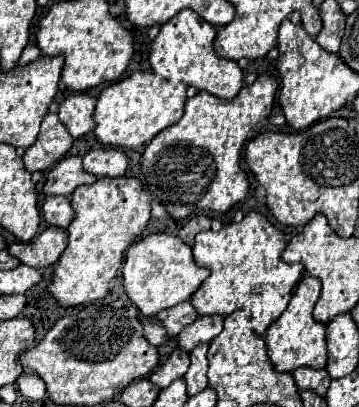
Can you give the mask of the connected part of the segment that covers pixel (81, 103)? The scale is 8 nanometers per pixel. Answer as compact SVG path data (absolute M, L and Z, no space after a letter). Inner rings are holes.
M71 94L59 106L57 116L73 138L81 138L81 136L93 132L93 128L95 128L93 112L95 112L95 98L93 96Z

